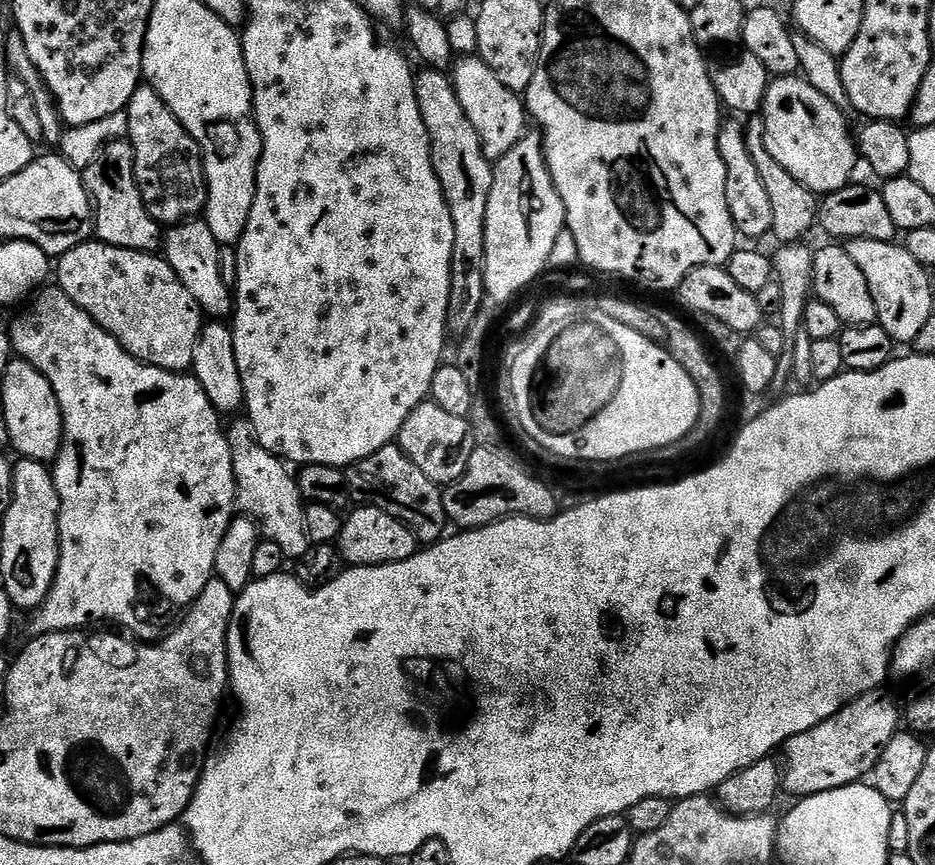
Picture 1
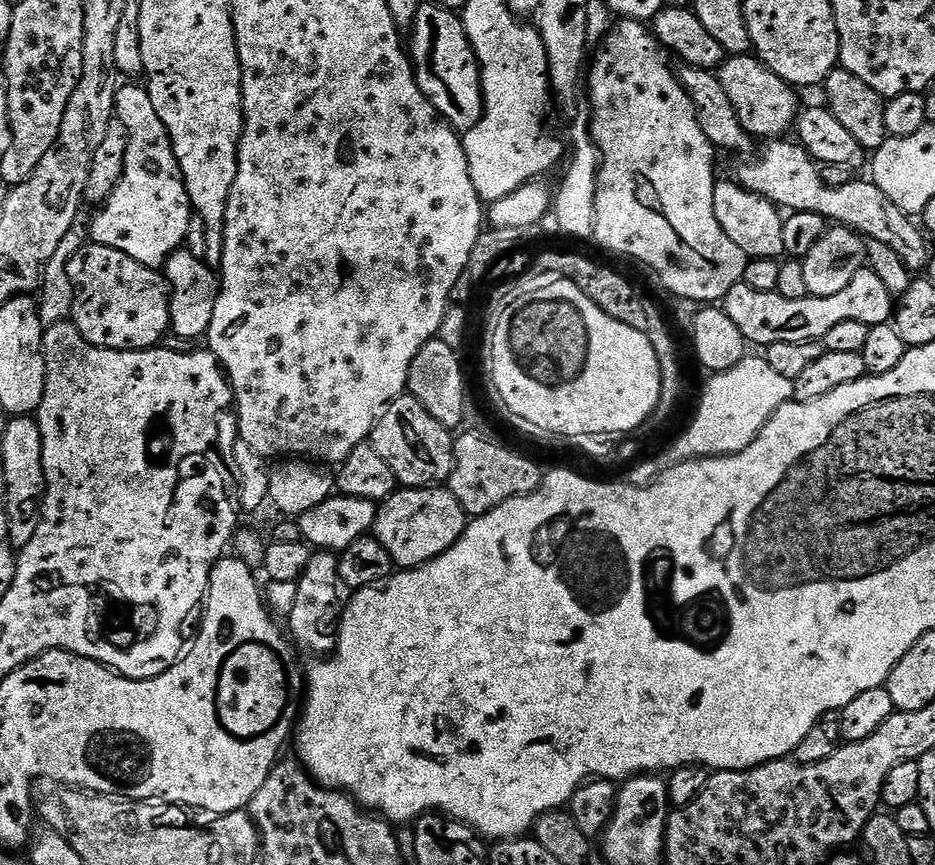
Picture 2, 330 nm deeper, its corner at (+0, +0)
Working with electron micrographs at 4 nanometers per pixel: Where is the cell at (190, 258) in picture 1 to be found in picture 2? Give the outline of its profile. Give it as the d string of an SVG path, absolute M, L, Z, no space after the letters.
M124 82L116 89L114 116L128 135L124 173L110 198L97 211L101 212L93 218L90 240L122 250L134 262L160 270L173 254L185 247L194 213L166 126L158 118L154 102L150 102L147 87L139 88L136 84L139 83Z

